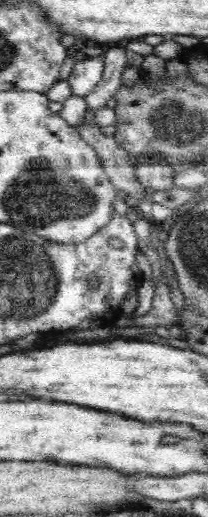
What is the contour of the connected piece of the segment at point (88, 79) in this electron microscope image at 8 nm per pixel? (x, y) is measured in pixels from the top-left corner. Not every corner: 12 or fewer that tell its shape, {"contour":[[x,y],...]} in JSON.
{"contour":[[81,57],[68,78],[87,96],[102,79],[104,57]]}

